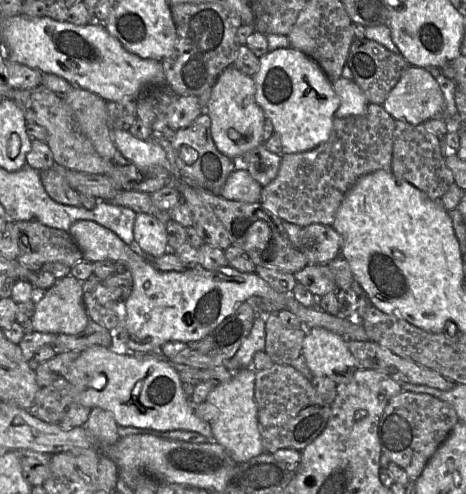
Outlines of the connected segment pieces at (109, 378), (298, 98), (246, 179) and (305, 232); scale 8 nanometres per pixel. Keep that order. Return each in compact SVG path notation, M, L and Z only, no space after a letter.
M92 347L80 352L79 357L70 366L65 379L73 387L78 403L91 409L99 407L111 412L118 426L152 429L160 432L186 430L198 432L208 440L213 437L210 423L195 415L195 406L185 396L178 370L152 354L119 354L111 348Z
M289 48L269 51L259 59L260 67L253 76L255 99L279 135L285 154L315 149L331 134L340 99L331 80L321 67L303 52Z
M239 170L230 174L225 184L218 192L212 193L215 193L227 200L241 201L245 203L257 203L261 202L262 188L263 187L255 179L252 178L248 171Z
M329 225L301 227L298 249L310 265L327 265L341 253L342 237Z

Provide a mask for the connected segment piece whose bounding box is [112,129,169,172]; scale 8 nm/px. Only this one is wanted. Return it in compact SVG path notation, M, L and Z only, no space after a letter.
M113 130L116 149L137 168L162 167L169 172L169 162L163 148L153 140L139 140L129 131Z

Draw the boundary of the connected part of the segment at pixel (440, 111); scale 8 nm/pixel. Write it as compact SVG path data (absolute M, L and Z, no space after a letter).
M409 66L403 72L395 87L390 91L382 106L395 120L413 125L423 124L435 118L450 118L446 113L441 89L426 68Z

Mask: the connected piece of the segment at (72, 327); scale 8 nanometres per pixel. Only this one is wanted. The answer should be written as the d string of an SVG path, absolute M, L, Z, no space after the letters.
M71 275L57 279L37 297L32 316L36 332L77 334L85 329L88 322L82 282Z

